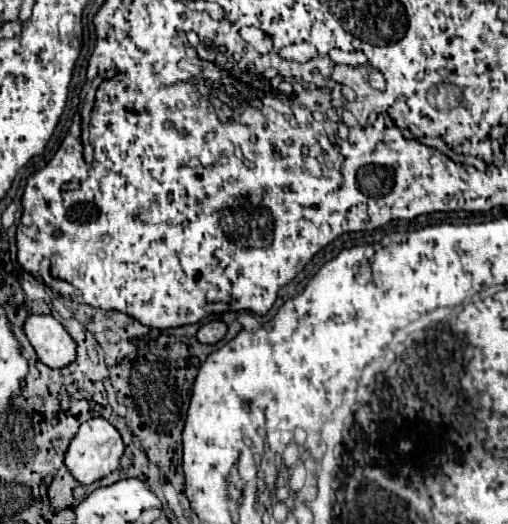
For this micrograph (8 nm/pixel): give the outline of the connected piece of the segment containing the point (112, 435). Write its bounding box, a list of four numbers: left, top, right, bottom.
[64,417,124,485]

